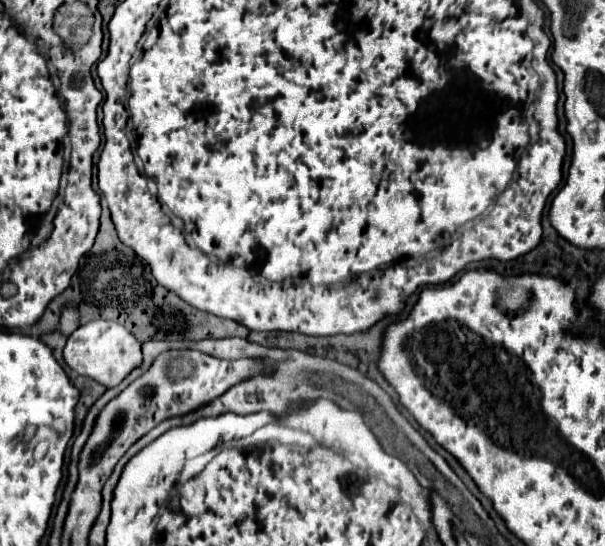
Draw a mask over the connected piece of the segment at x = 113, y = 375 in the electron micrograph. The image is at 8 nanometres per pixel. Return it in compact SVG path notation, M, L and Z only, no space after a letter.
M95 320L79 326L69 338L63 350L65 364L81 376L89 376L95 382L103 384L105 388L113 388L125 380L125 376L141 366L141 344L121 326L107 320Z

